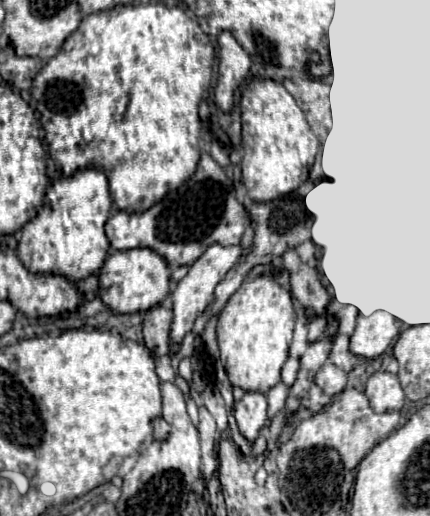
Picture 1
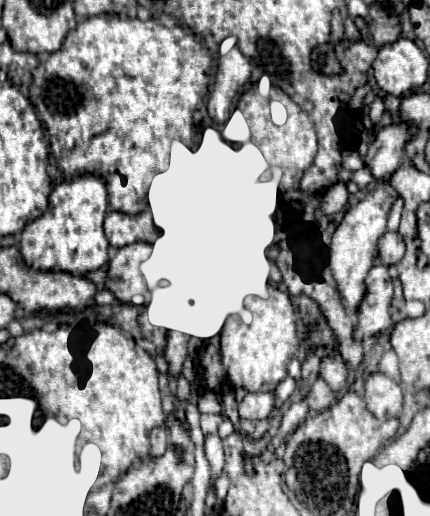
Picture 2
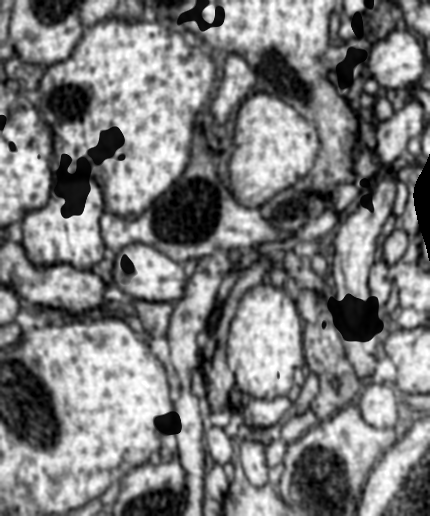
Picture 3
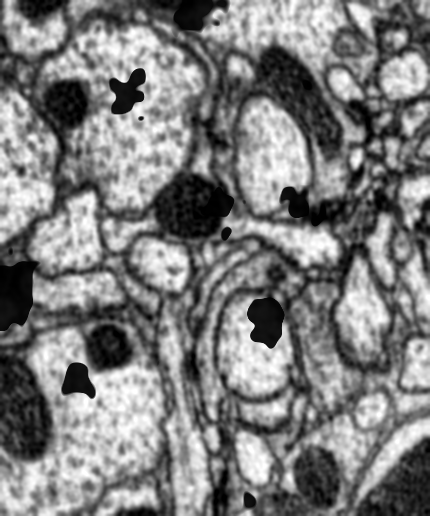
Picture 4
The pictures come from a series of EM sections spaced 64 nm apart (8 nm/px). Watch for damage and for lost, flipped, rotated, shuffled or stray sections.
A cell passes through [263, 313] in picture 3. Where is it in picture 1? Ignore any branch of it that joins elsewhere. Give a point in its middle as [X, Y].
[254, 331]

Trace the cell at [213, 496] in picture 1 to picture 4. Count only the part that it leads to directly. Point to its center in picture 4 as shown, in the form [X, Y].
[212, 433]

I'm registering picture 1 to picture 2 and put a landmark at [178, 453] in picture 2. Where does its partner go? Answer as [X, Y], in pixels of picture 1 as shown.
[182, 447]

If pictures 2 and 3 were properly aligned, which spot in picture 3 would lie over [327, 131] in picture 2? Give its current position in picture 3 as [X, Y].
[328, 127]

